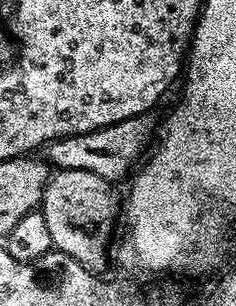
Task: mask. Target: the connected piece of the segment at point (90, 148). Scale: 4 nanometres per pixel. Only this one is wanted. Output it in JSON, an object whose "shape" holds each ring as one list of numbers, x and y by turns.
{"shape":[[147,114,134,116,125,122,105,126,101,130,51,140,42,149,42,159,55,170,60,168,65,170,89,170,89,174,97,174,97,178,105,178,109,182,123,179,123,181,126,181,132,175,136,165,144,159,145,153,152,143,153,124,151,128,151,118]]}

